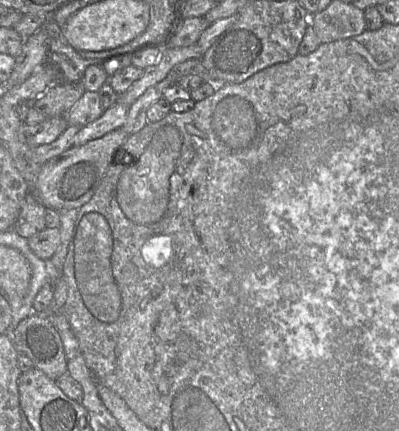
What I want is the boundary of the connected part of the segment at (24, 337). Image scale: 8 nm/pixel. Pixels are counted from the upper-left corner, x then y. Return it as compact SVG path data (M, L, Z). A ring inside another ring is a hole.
M29 315L19 322L10 338L19 354L27 355L34 368L52 380L67 372L64 346L50 317Z

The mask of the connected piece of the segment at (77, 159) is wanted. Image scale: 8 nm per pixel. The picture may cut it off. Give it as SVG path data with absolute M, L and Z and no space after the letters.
M118 128L83 145L72 146L48 160L42 165L38 175L34 197L46 208L56 211L79 209L91 199L105 175L115 151L127 141L129 136L122 128Z

